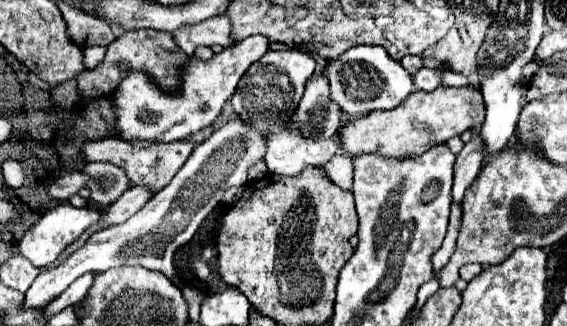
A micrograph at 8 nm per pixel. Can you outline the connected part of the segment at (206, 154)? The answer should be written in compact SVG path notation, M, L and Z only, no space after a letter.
M240 117L230 119L224 127L214 131L210 139L200 143L184 167L176 173L170 185L166 185L160 193L156 193L134 217L130 217L122 225L114 225L102 231L96 231L78 251L74 251L64 263L44 269L36 281L26 291L24 305L28 307L46 307L52 299L56 299L64 289L76 281L80 275L88 271L108 271L120 265L140 265L150 271L164 273L170 281L176 283L174 269L174 253L180 245L186 245L200 223L208 217L208 213L220 203L222 193L228 187L246 185L248 167L262 159L266 151L264 137L250 129Z

